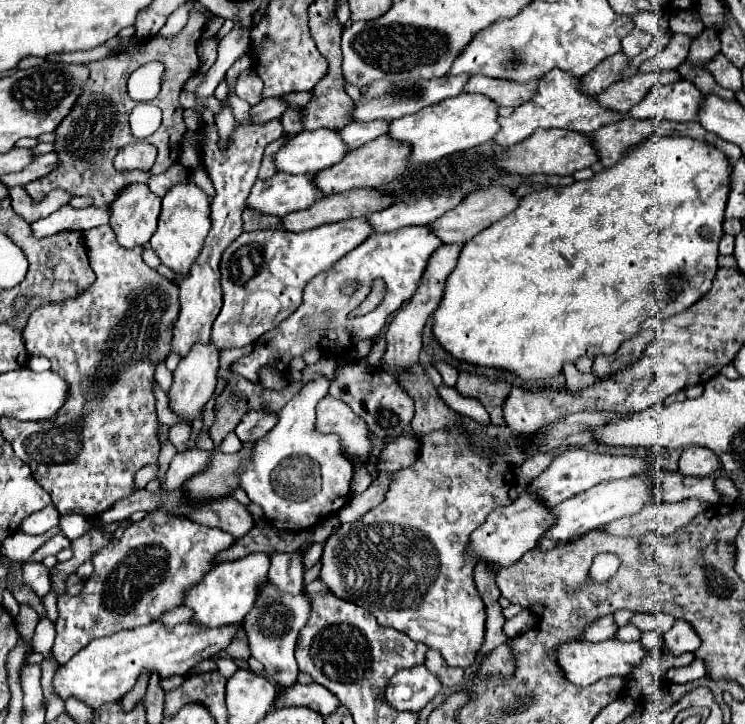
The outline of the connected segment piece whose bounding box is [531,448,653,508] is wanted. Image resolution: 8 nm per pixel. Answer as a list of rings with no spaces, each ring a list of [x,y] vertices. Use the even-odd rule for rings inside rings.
[[[577,448],[577,450],[567,450],[567,452],[559,454],[553,460],[553,464],[543,474],[539,474],[531,484],[535,486],[537,496],[547,506],[553,508],[559,502],[593,488],[595,484],[601,484],[605,480],[635,476],[635,474],[641,474],[641,472],[651,470],[651,468],[653,468],[653,464],[649,464],[645,458],[639,458],[639,456],[629,456],[629,454],[595,454],[595,452],[585,450],[585,448]]]

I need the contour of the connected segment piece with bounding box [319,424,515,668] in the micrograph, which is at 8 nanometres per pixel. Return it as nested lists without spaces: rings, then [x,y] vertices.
[[[455,424],[451,428],[439,430],[439,432],[431,432],[431,434],[423,434],[419,436],[419,440],[423,442],[423,450],[417,458],[417,462],[405,470],[399,470],[395,474],[395,480],[383,500],[383,504],[379,504],[377,508],[369,510],[361,520],[353,522],[353,524],[343,524],[339,526],[337,532],[333,532],[327,542],[325,542],[325,550],[323,550],[323,568],[319,578],[327,584],[327,588],[331,588],[331,592],[335,592],[339,598],[349,598],[349,602],[355,604],[367,604],[367,608],[371,610],[371,614],[375,614],[377,622],[383,626],[393,626],[395,630],[401,630],[405,634],[409,634],[413,640],[419,640],[423,644],[427,644],[433,650],[439,650],[445,658],[445,662],[449,666],[459,666],[459,668],[469,668],[475,662],[475,656],[479,654],[483,642],[485,642],[485,620],[487,620],[487,612],[483,606],[483,600],[479,598],[479,592],[475,588],[473,582],[473,566],[475,566],[475,558],[469,554],[469,536],[475,528],[479,528],[485,518],[489,516],[491,510],[495,510],[497,506],[507,506],[511,504],[509,498],[509,490],[515,486],[515,472],[513,466],[501,456],[497,454],[493,448],[475,448],[473,440],[471,440],[471,432],[467,428],[463,428],[461,424]]]

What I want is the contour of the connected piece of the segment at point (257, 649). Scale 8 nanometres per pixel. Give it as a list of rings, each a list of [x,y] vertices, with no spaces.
[[[267,584],[267,588],[263,588],[263,594],[259,596],[259,602],[255,602],[255,608],[251,610],[251,614],[247,614],[245,632],[249,636],[251,654],[263,664],[267,678],[273,680],[281,692],[285,692],[297,684],[299,666],[295,662],[295,642],[297,642],[299,630],[307,622],[309,610],[311,608],[307,604],[305,594],[291,596],[291,594],[279,592],[273,584]]]

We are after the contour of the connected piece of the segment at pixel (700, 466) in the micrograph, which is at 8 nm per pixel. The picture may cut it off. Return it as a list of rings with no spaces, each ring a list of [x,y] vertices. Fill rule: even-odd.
[[[691,446],[683,450],[679,458],[679,470],[685,476],[709,476],[719,468],[719,458],[713,450],[705,446]]]

